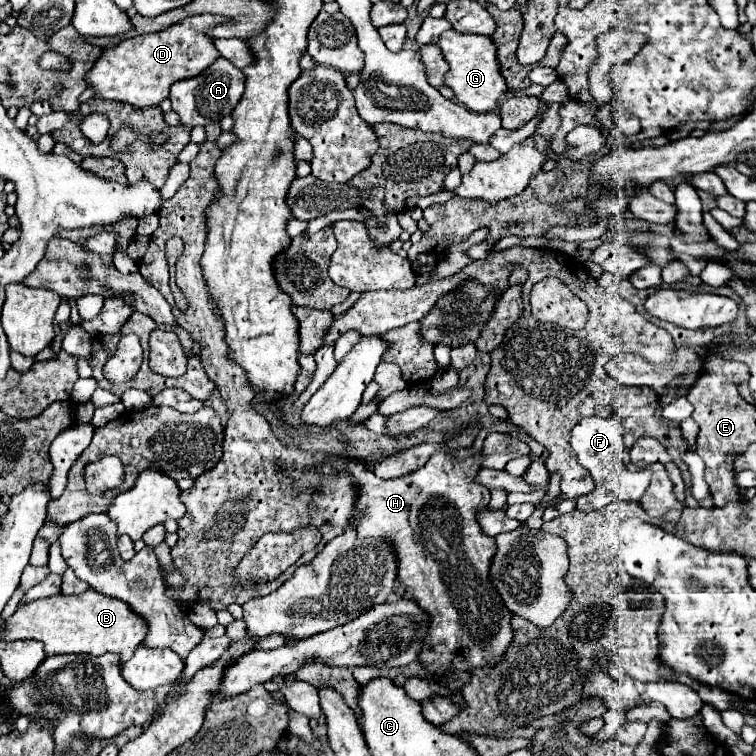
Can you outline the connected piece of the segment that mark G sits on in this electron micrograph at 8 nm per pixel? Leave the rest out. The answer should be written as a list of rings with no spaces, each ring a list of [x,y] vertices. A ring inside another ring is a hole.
[[[447,30],[439,38],[439,48],[449,64],[449,72],[445,76],[445,84],[453,88],[457,100],[467,106],[471,112],[495,112],[499,102],[507,94],[505,78],[501,76],[497,62],[497,46],[491,36],[475,36],[461,34],[455,30]]]

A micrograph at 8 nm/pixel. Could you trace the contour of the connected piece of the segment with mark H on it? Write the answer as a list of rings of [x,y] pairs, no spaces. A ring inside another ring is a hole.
[[[437,452],[423,468],[395,480],[381,480],[357,462],[347,464],[347,470],[355,476],[355,482],[361,490],[357,510],[367,508],[357,528],[359,538],[387,538],[393,542],[393,550],[397,552],[399,562],[399,582],[411,588],[411,598],[431,614],[429,638],[425,640],[419,654],[421,664],[431,670],[431,674],[441,674],[441,670],[447,668],[469,670],[497,662],[513,638],[509,624],[511,612],[505,608],[495,586],[489,582],[489,564],[497,550],[495,538],[481,534],[481,526],[475,520],[475,514],[489,504],[489,490],[475,482],[481,460],[481,456],[473,456],[459,462],[447,452]]]

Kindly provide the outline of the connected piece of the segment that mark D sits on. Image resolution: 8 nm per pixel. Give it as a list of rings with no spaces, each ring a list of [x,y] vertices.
[[[201,14],[193,18],[185,18],[179,24],[173,24],[167,30],[151,32],[121,40],[115,48],[105,48],[95,68],[87,74],[89,86],[95,90],[99,98],[117,100],[123,104],[131,104],[137,108],[159,106],[165,98],[169,98],[169,86],[179,80],[187,80],[199,76],[203,70],[211,66],[219,58],[215,50],[215,38],[207,32],[217,24],[229,22],[229,18],[219,18],[213,14]]]

